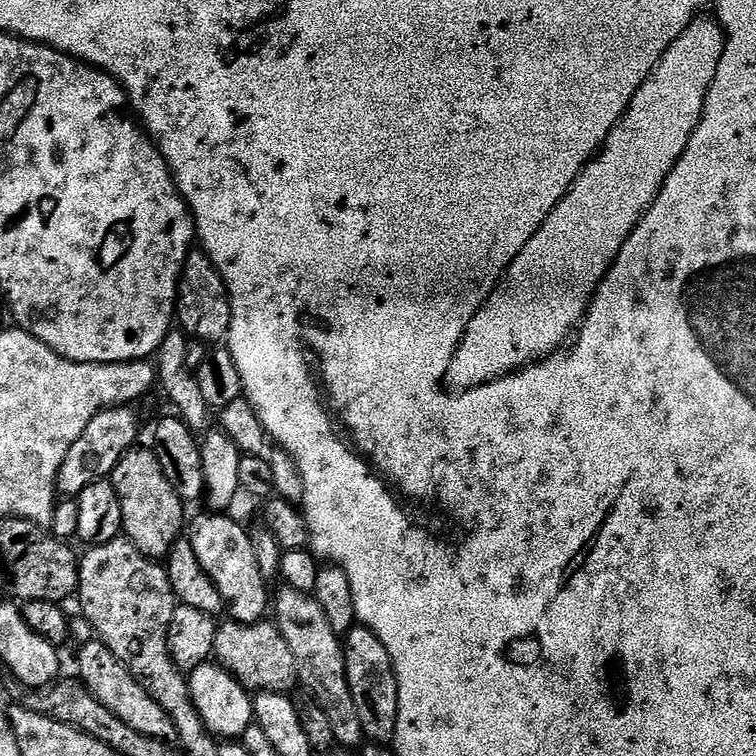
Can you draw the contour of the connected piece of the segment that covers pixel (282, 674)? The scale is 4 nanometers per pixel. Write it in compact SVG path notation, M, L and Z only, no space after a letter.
M235 622L221 623L216 630L215 659L243 688L253 693L282 692L291 693L292 687L297 687L298 677L294 653L286 646L286 638L282 638L280 629L272 622L259 624L237 624Z

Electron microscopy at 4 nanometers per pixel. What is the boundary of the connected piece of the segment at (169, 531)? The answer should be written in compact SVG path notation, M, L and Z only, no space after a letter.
M151 447L132 448L120 459L118 466L114 466L110 482L122 506L123 535L148 559L163 561L182 539L186 528L186 504L180 499L174 486L170 486L170 478L166 478L162 462L158 462L155 451Z

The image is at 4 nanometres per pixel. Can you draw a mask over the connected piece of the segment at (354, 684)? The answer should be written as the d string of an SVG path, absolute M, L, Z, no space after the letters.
M353 626L343 637L346 678L350 682L350 694L354 694L354 706L358 706L358 718L369 741L387 745L395 741L398 722L398 682L386 646L376 633L363 626Z

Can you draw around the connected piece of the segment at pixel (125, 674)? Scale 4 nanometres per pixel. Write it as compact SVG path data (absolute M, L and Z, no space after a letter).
M93 638L81 648L84 649L80 652L79 679L88 687L90 694L94 698L98 698L98 702L102 702L102 706L106 706L106 710L110 710L110 714L118 714L118 718L122 718L122 722L126 722L126 726L138 730L138 734L146 734L150 738L169 742L176 740L176 727L166 714L166 710L162 710L162 706L158 706L158 702L154 702L152 695L132 675L132 671L102 641Z

